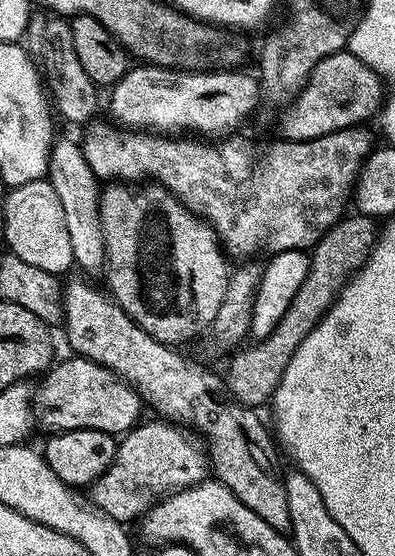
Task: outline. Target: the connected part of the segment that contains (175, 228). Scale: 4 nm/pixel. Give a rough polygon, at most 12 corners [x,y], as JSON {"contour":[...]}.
{"contour":[[162,184],[100,189],[108,295],[170,346],[231,264]]}

